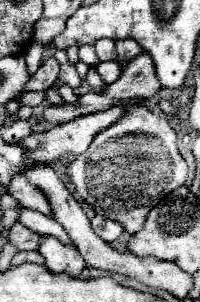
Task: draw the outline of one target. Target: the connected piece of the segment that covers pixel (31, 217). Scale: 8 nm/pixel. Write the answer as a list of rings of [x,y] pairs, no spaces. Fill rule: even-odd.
[[[22,208],[22,212],[20,212],[20,224],[28,226],[34,232],[40,232],[40,234],[46,234],[46,236],[54,236],[62,244],[74,244],[70,240],[70,236],[66,234],[66,230],[54,218],[48,218],[48,216],[44,216],[40,212],[34,212],[30,208]]]

